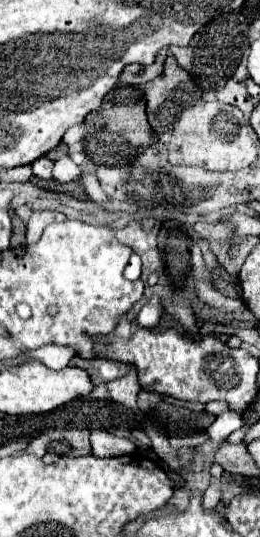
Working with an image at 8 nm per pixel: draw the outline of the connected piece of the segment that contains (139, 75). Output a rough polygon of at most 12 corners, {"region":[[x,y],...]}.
{"region":[[167,52],[157,54],[155,64],[125,66],[121,84],[143,86],[163,72]]}

